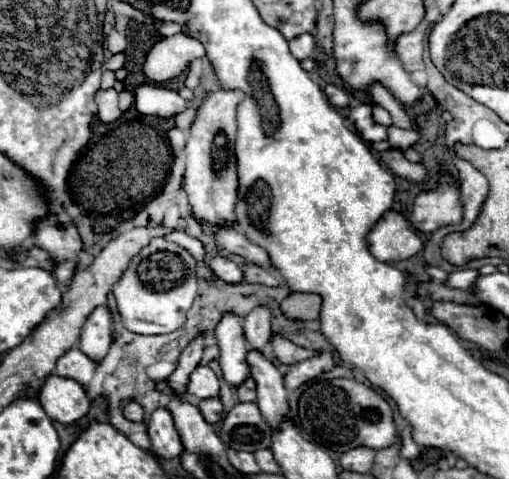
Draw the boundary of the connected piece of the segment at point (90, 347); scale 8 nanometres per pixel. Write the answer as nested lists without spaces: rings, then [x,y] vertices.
[[[96,307],[82,327],[80,351],[100,363],[112,343],[112,315],[106,307]]]

